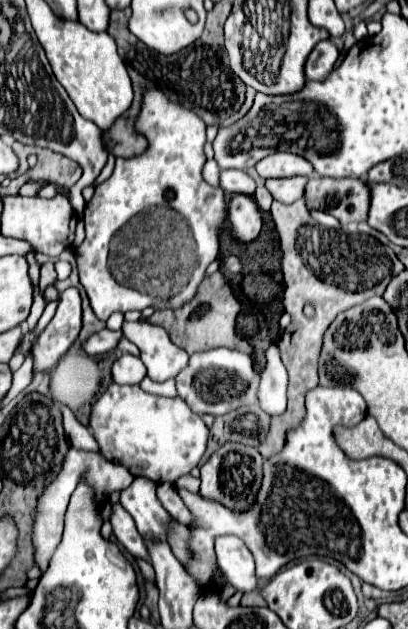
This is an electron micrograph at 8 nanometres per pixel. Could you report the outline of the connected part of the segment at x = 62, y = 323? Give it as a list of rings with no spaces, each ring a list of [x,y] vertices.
[[[69,287],[61,293],[61,303],[57,307],[55,317],[43,329],[43,333],[37,339],[37,345],[33,347],[35,373],[54,370],[79,337],[79,331],[81,331],[81,295],[75,287]]]

